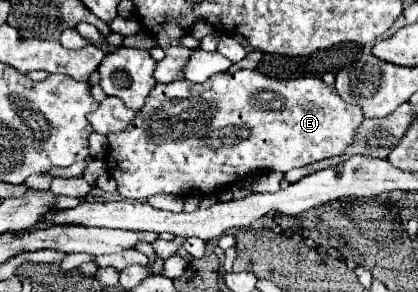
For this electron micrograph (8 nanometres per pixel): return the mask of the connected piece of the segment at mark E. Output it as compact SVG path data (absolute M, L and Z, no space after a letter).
M236 71L232 73L218 73L214 77L210 77L204 83L190 83L190 81L174 81L168 85L156 85L154 87L154 95L148 99L148 105L144 105L144 109L136 115L136 119L120 133L110 133L108 135L108 157L106 157L106 165L110 175L116 181L116 191L120 197L128 199L128 201L140 201L140 199L148 199L150 195L160 195L160 193L172 193L172 195L204 195L204 193L214 193L220 191L220 187L228 187L234 185L238 181L242 181L244 177L252 175L252 173L260 173L260 171L280 171L280 173L288 173L294 167L304 167L308 163L314 161L322 161L334 155L342 155L344 149L352 143L354 139L354 129L362 123L364 115L360 105L350 105L346 101L342 101L336 93L336 89L328 87L320 77L302 77L302 79L290 79L290 81L280 81L280 79L272 79L266 77L258 71Z

